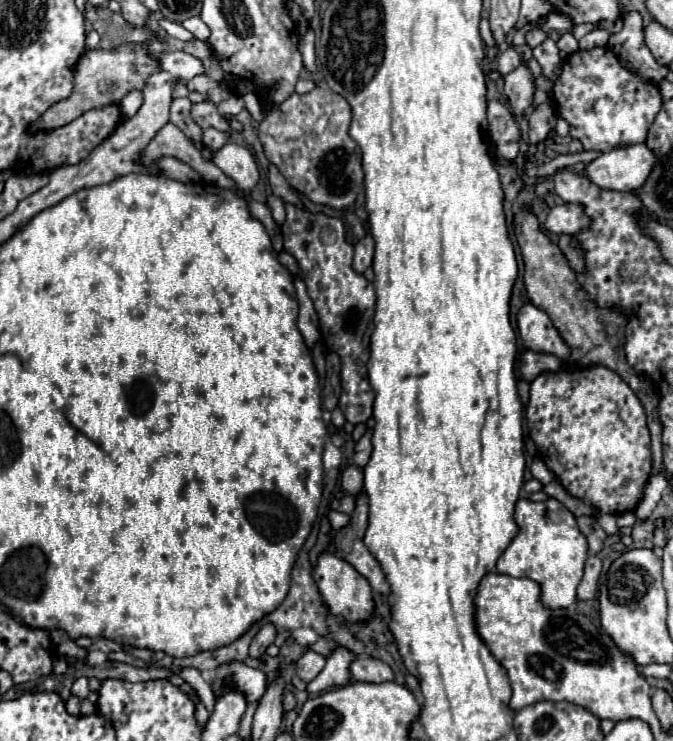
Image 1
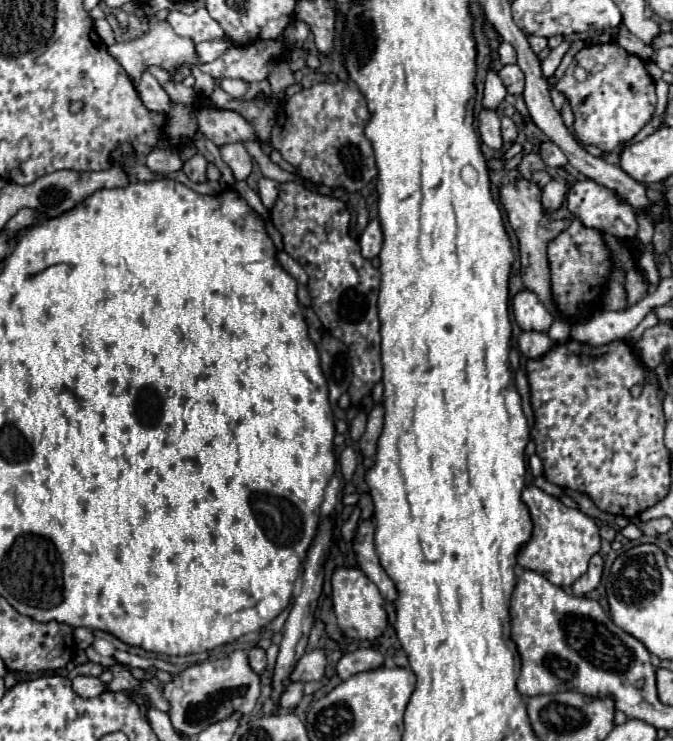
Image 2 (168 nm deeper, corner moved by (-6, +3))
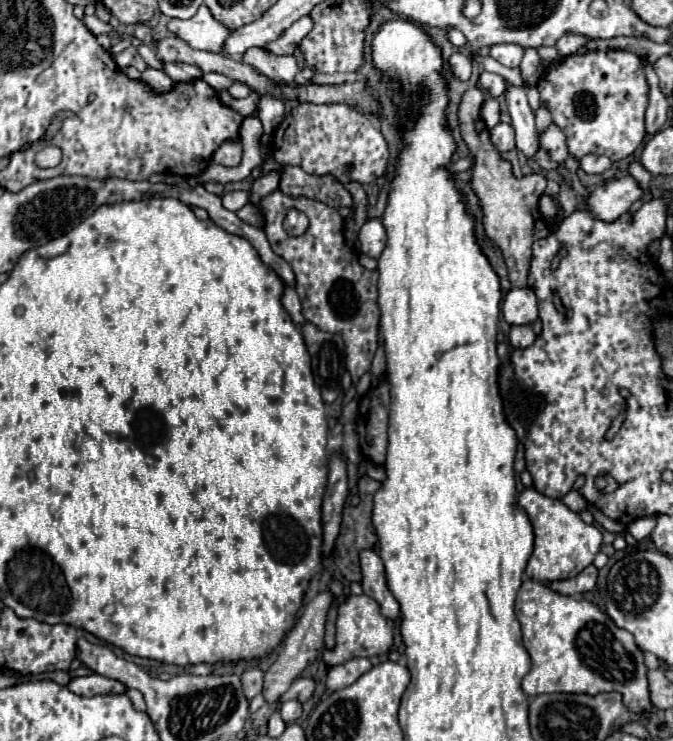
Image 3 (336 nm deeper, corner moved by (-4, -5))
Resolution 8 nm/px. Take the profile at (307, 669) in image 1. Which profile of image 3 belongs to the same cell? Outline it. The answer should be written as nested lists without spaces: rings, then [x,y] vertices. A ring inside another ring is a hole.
[[[297,677],[291,687],[281,695],[281,703],[289,701],[289,699],[299,699],[301,703],[305,703],[307,699],[311,699],[315,693],[315,681],[311,677]]]

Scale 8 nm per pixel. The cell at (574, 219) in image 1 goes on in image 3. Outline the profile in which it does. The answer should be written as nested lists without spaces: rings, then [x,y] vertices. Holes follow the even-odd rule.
[[[623,177],[599,185],[595,191],[591,191],[585,197],[585,203],[593,219],[613,223],[621,215],[625,215],[639,197],[641,197],[641,189],[637,187],[635,179]]]

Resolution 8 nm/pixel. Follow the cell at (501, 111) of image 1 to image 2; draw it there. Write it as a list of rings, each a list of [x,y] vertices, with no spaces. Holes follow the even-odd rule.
[[[501,117],[501,135],[505,145],[511,145],[517,139],[517,125],[509,117]]]

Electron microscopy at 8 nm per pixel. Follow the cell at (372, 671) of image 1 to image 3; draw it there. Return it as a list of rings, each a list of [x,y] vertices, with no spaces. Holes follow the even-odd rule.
[[[355,657],[355,659],[349,659],[341,665],[335,665],[329,669],[329,675],[327,675],[327,689],[329,691],[337,691],[337,689],[345,689],[347,685],[355,683],[363,673],[367,673],[371,669],[371,661],[369,659],[363,659],[363,657]]]

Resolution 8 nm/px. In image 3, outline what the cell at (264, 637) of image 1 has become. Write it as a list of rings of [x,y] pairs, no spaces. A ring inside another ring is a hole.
[[[251,667],[241,675],[241,683],[247,699],[253,699],[263,689],[263,675],[265,673],[259,667]]]

